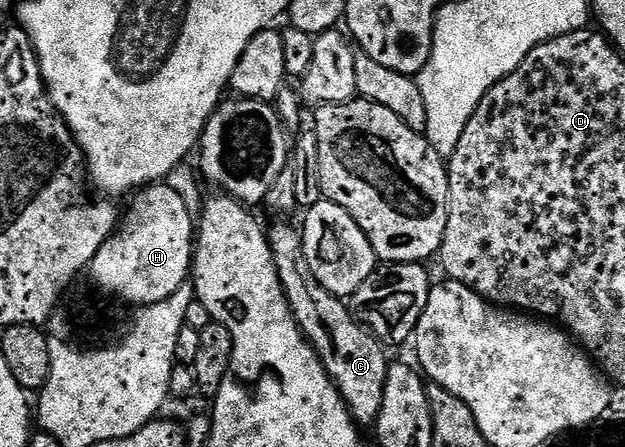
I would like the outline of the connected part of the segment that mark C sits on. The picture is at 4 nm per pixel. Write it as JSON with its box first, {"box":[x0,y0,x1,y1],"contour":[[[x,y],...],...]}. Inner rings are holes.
{"box":[267,220,389,426],"contour":[[[277,220],[271,226],[268,225],[267,233],[271,252],[274,254],[275,269],[294,320],[306,339],[314,345],[356,421],[365,426],[367,423],[374,423],[382,408],[389,367],[384,345],[359,324],[352,316],[350,307],[340,297],[326,292],[312,294],[308,273],[295,267],[295,264],[306,261],[303,231],[297,224]]]}

